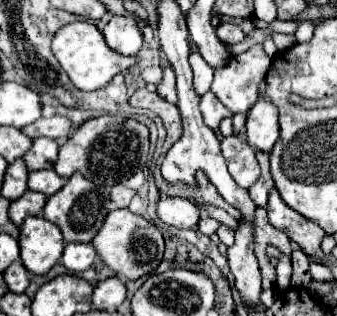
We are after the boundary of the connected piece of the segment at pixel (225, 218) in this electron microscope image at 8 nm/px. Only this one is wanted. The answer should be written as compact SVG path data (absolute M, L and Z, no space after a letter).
M198 206L198 208L200 208L200 210L204 210L204 214L208 214L208 216L212 216L212 212L214 212L214 218L216 218L218 222L226 224L226 226L229 226L233 230L237 229L237 220L232 218L232 216L228 216L226 212L222 212L222 210L218 210L218 208L206 208L206 206Z

